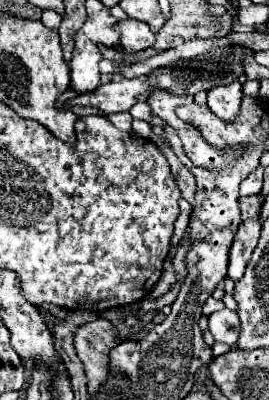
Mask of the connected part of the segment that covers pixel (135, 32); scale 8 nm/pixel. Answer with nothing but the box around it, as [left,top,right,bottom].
[116,20,156,56]

